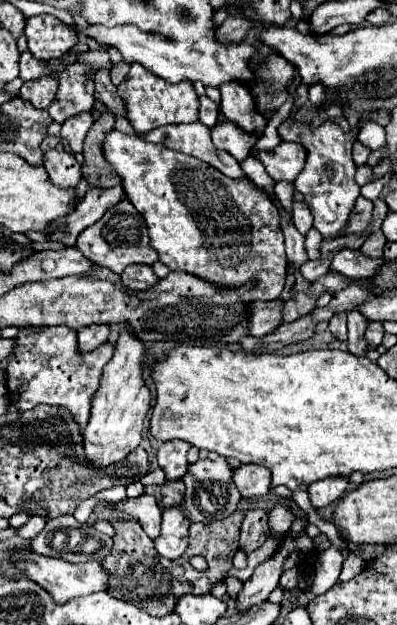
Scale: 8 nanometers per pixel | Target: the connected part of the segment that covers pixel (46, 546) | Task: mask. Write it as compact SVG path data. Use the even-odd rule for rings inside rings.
M66 514L66 516L58 516L58 518L52 518L52 520L46 522L44 530L32 540L32 550L36 554L42 554L42 556L64 558L64 560L70 560L70 562L86 562L86 560L102 562L112 550L112 538L102 534L102 532L96 532L94 528L90 528L86 524L78 524L74 516ZM76 528L84 536L100 540L102 548L96 550L94 554L82 554L78 550L76 542L70 540L70 536L76 534Z

